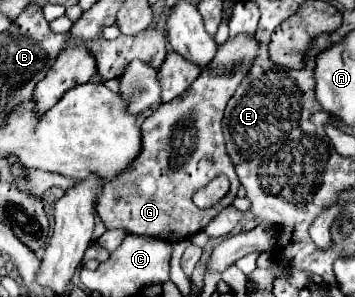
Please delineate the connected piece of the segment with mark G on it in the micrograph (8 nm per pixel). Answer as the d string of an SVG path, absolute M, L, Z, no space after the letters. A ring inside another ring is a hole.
M228 39L218 47L214 57L214 63L228 63L228 69L212 65L206 69L206 73L198 75L198 79L182 97L176 97L170 103L162 103L148 119L144 119L142 153L126 175L104 183L102 195L98 199L96 211L106 229L124 229L134 235L150 235L174 243L202 231L222 207L232 203L240 181L236 177L234 163L228 161L220 121L224 117L226 103L234 95L234 89L240 85L242 77L246 77L256 51L256 39ZM218 173L226 173L230 179L230 191L218 205L210 209L198 209L192 203L194 191L204 187Z

